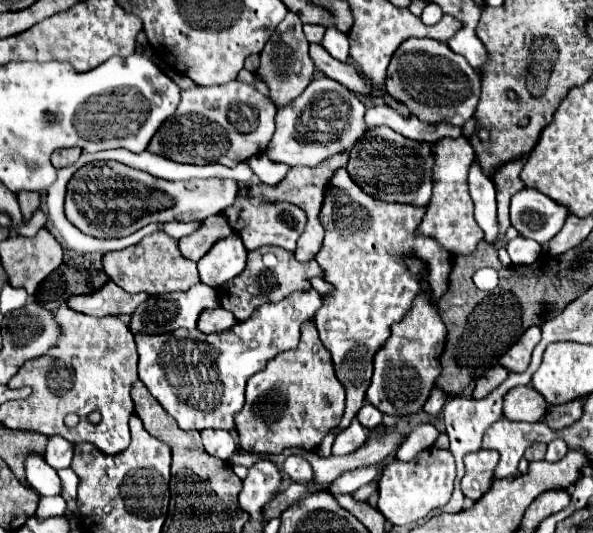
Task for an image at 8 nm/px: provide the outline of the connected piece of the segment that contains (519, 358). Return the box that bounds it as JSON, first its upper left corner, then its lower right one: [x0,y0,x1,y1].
[500,327,540,371]

